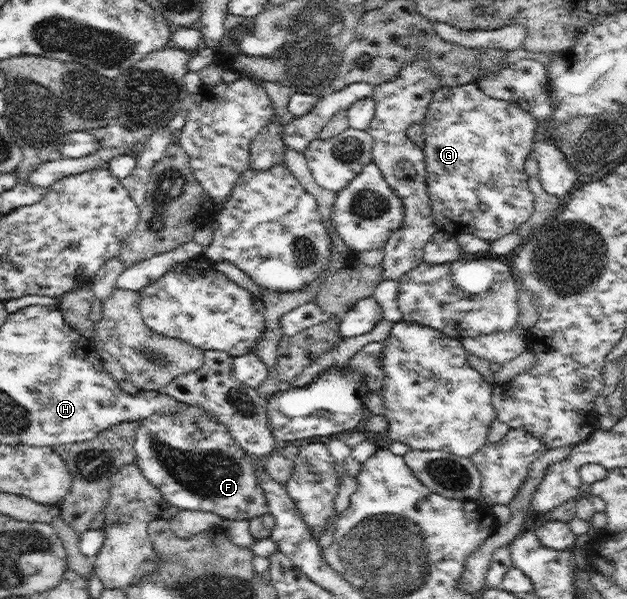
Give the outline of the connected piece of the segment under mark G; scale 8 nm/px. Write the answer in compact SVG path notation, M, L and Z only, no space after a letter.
M469 82L435 90L422 125L426 183L439 232L452 236L471 233L492 242L521 229L535 209L534 196L529 189L530 176L524 169L536 137L537 121L533 115L516 103L489 97L475 82Z

